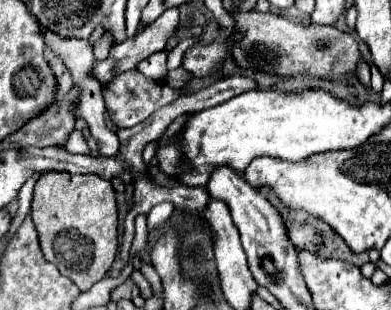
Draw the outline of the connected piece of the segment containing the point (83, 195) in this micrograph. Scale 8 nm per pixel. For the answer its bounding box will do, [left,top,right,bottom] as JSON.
[31,172,119,292]

